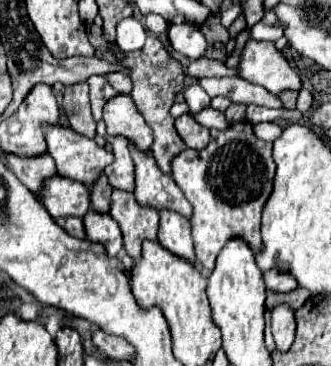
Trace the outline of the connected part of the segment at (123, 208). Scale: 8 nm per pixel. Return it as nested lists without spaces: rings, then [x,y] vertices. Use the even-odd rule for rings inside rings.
[[[114,189],[110,215],[120,225],[124,249],[132,259],[142,257],[144,241],[158,241],[158,213],[148,207],[138,207],[132,193]]]

